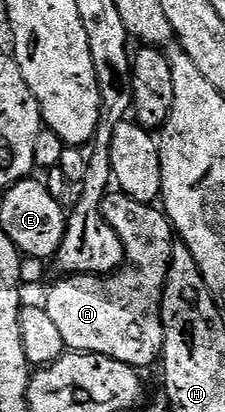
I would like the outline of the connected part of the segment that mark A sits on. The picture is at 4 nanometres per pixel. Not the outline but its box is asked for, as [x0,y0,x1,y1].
[46,190,174,370]

